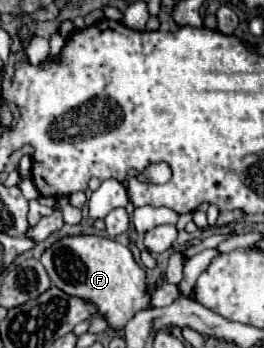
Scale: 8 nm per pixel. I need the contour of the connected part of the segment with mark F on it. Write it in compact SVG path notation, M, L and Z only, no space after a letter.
M68 236L48 248L40 262L56 288L94 304L96 316L102 316L116 332L122 330L136 312L150 306L152 294L148 292L146 272L134 262L132 252L120 242L100 236Z

